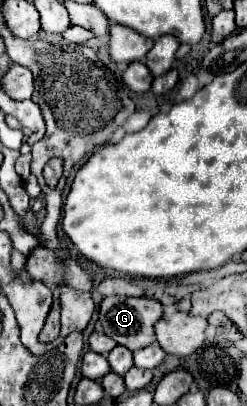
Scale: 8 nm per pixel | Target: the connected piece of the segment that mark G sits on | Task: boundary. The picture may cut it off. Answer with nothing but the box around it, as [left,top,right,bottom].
[98,295,164,351]

